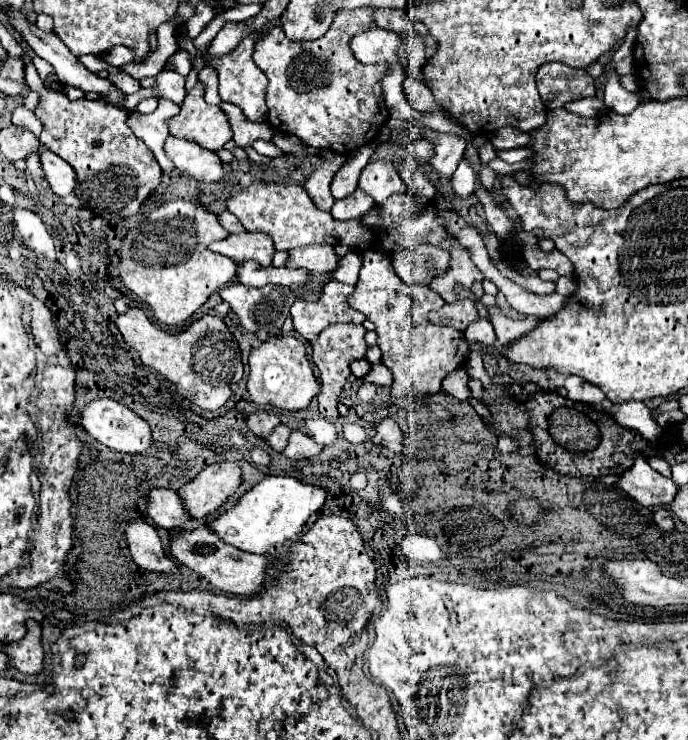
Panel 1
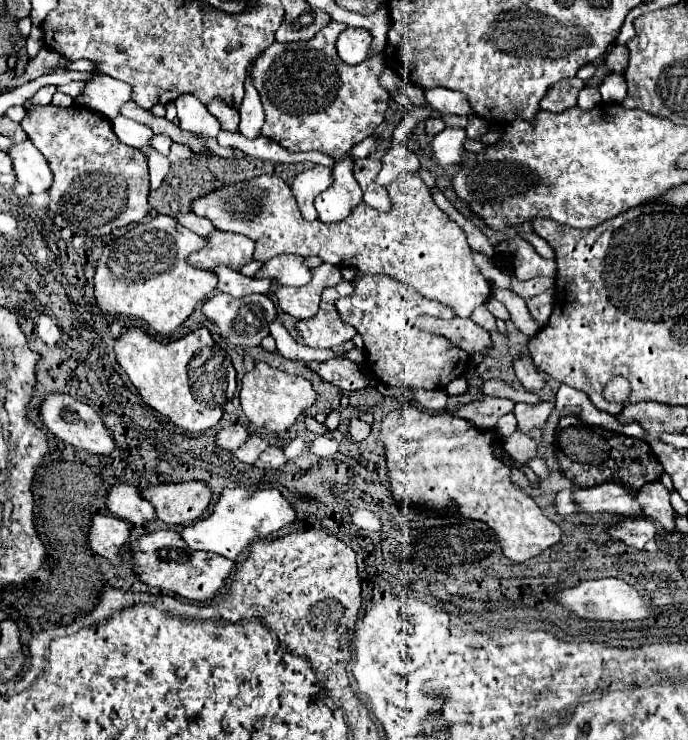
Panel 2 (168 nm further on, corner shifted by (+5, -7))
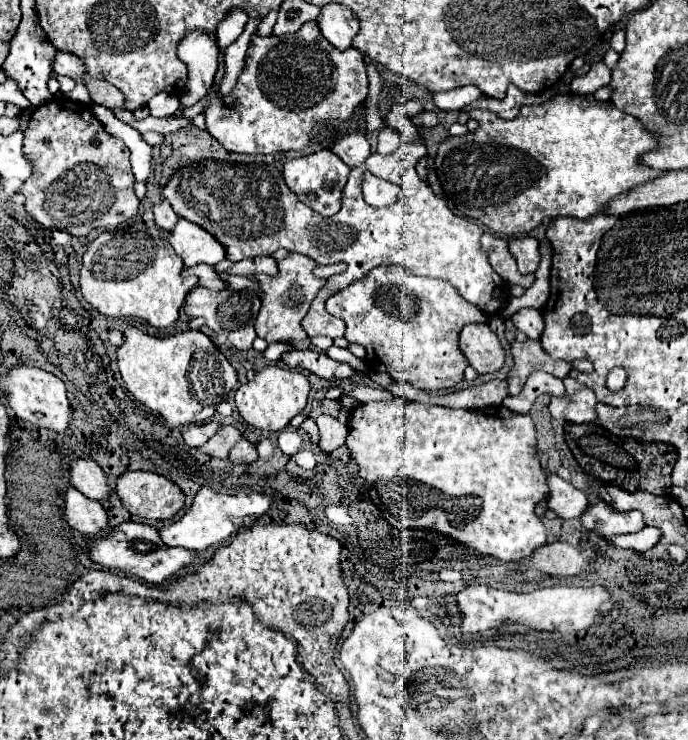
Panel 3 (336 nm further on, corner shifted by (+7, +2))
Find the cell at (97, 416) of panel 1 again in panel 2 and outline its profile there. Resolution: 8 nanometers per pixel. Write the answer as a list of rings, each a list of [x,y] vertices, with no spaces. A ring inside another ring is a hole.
[[[65,392],[47,394],[39,406],[39,418],[41,418],[43,426],[49,432],[53,432],[53,436],[57,436],[59,440],[63,440],[75,448],[81,448],[81,450],[87,450],[93,454],[109,454],[115,448],[113,434],[111,434],[111,430],[107,430],[103,426],[99,414],[89,404],[83,404]]]

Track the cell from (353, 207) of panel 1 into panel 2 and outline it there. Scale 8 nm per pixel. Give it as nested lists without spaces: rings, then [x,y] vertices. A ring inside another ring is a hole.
[[[331,22],[325,28],[321,28],[307,42],[289,42],[289,44],[273,42],[263,54],[259,54],[259,58],[255,60],[255,66],[253,66],[253,74],[251,74],[255,88],[261,96],[261,104],[265,108],[265,124],[261,128],[261,136],[281,144],[289,152],[319,150],[319,152],[335,158],[335,166],[333,166],[335,182],[329,190],[325,190],[323,194],[319,194],[315,198],[315,210],[317,210],[321,222],[339,222],[339,220],[347,218],[351,214],[351,208],[355,208],[363,200],[361,198],[363,192],[361,192],[359,184],[355,184],[355,178],[353,178],[353,170],[351,170],[353,160],[347,152],[355,144],[359,144],[361,140],[365,140],[367,136],[373,134],[373,130],[383,122],[387,102],[389,102],[387,90],[383,90],[377,80],[385,68],[385,58],[381,54],[369,58],[367,62],[355,64],[355,66],[349,66],[339,60],[337,50],[335,50],[335,40],[341,34],[341,30],[345,30],[345,28],[347,26],[341,22]]]

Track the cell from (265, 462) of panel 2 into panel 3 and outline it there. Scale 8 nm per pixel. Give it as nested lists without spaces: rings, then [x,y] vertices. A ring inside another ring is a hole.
[[[241,439],[229,453],[229,459],[233,463],[253,463],[259,459],[259,453],[257,453],[257,447],[247,441],[247,439]]]

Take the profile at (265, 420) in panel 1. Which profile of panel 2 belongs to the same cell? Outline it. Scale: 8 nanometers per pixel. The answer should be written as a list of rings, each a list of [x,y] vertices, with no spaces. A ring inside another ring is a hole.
[[[233,424],[233,426],[227,426],[223,430],[219,430],[215,434],[215,444],[221,448],[221,450],[235,450],[239,448],[245,440],[249,438],[249,432],[239,426],[239,424]]]

